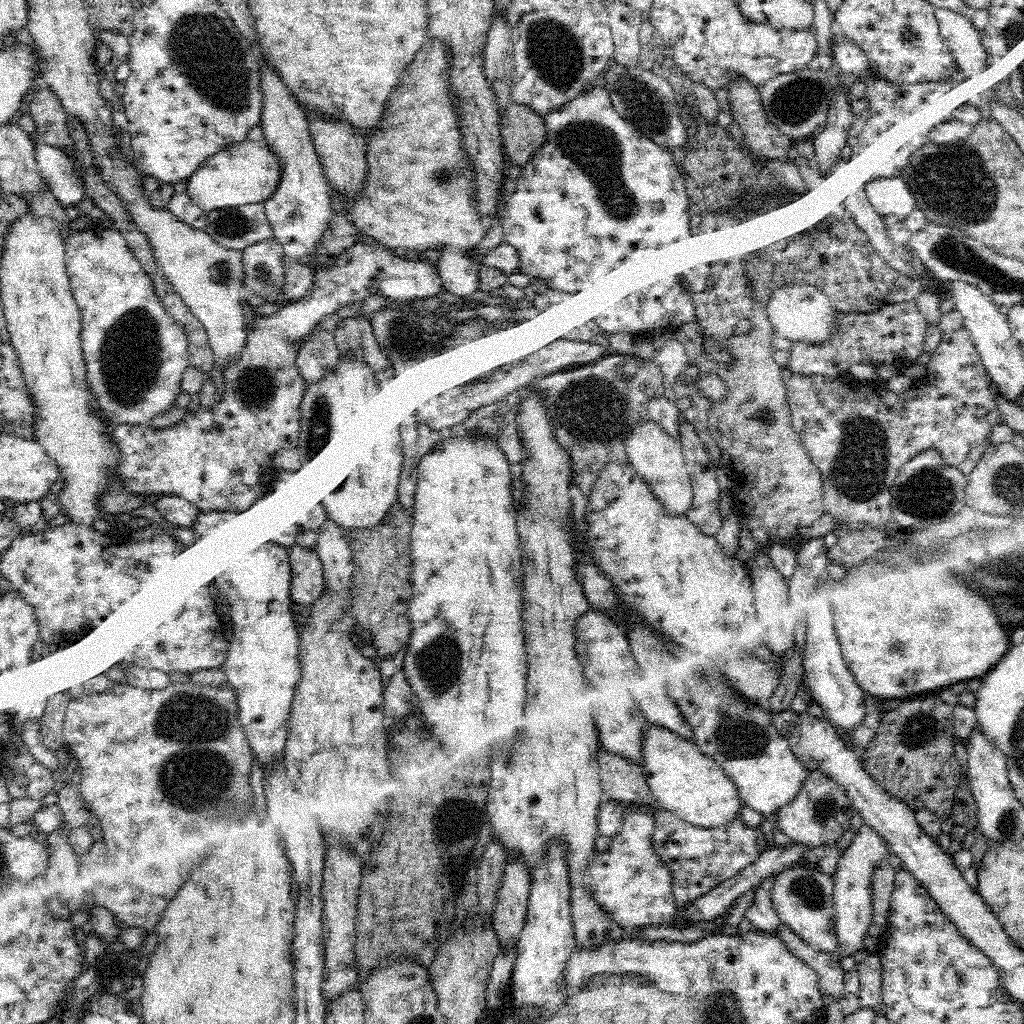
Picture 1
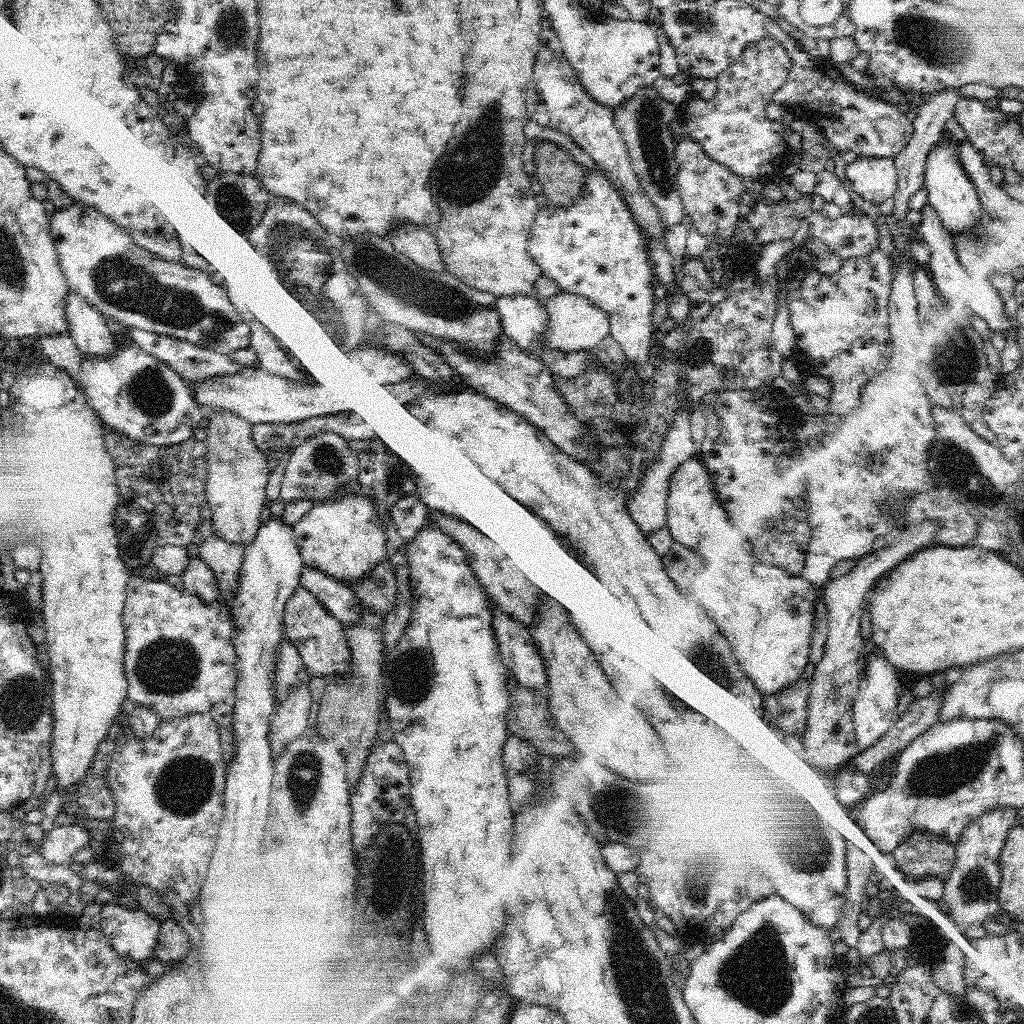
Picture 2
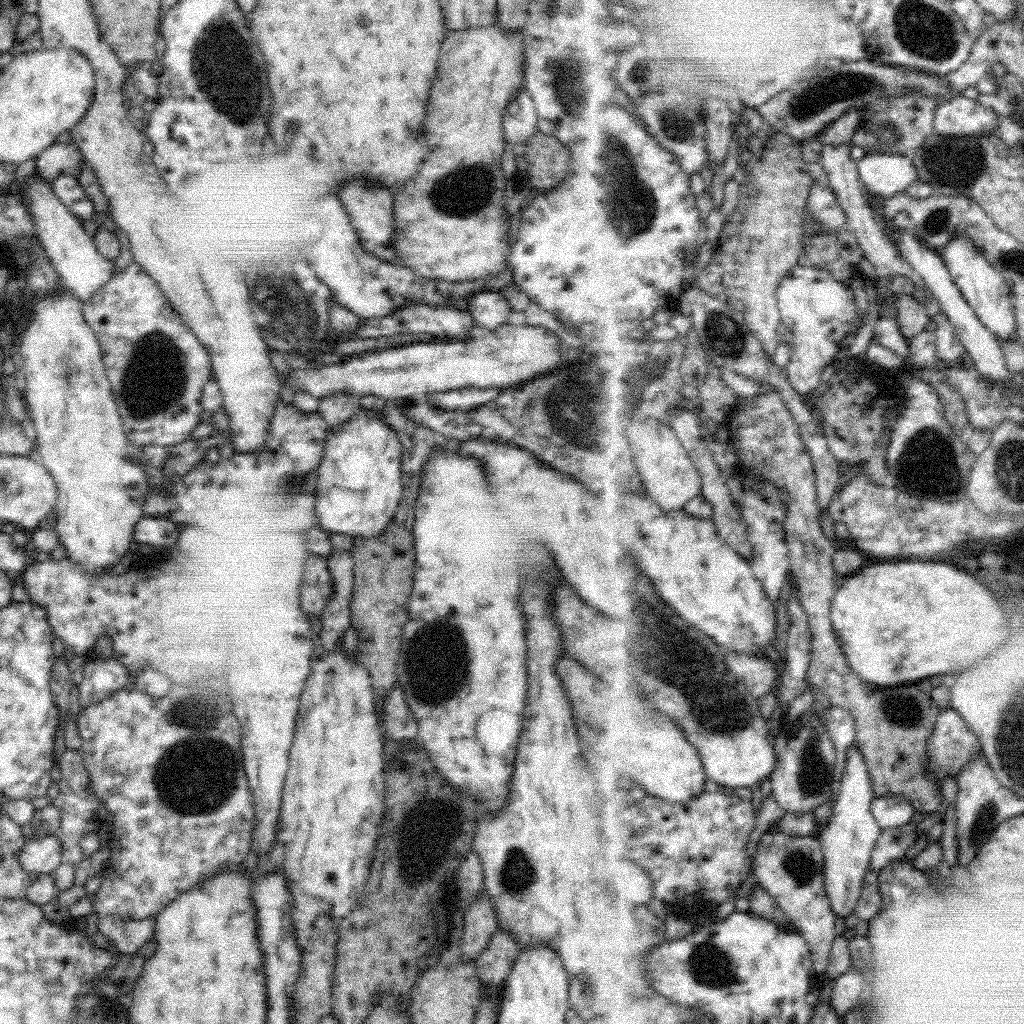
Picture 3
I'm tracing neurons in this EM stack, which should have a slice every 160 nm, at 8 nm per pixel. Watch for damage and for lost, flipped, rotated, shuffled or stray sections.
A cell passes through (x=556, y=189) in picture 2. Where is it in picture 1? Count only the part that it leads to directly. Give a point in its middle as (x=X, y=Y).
(x=523, y=131)

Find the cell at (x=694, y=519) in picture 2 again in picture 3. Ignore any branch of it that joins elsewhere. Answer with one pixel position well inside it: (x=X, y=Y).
(x=670, y=476)

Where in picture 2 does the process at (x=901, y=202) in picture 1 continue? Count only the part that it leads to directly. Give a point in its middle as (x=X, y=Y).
(x=876, y=179)

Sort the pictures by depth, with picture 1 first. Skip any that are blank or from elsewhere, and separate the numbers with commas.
1, 3, 2

